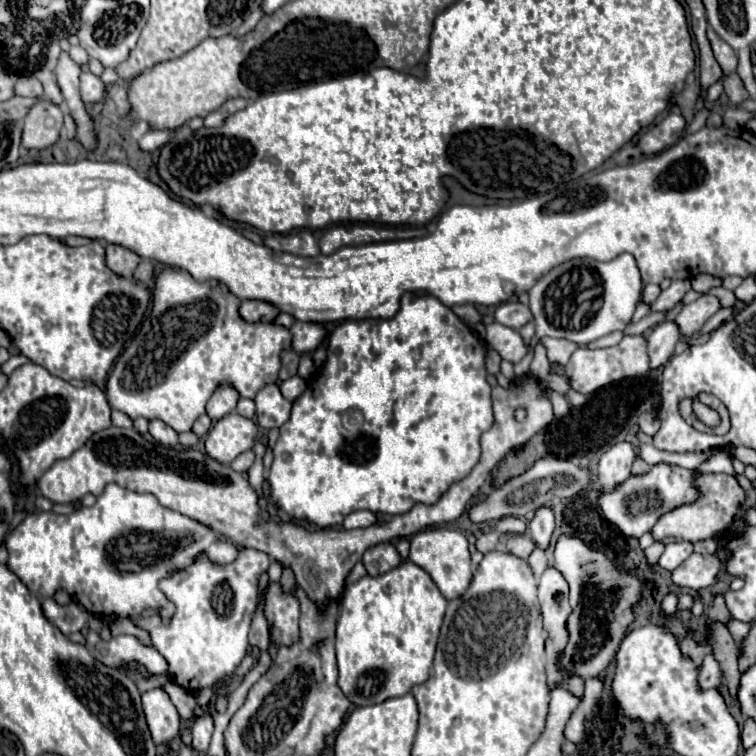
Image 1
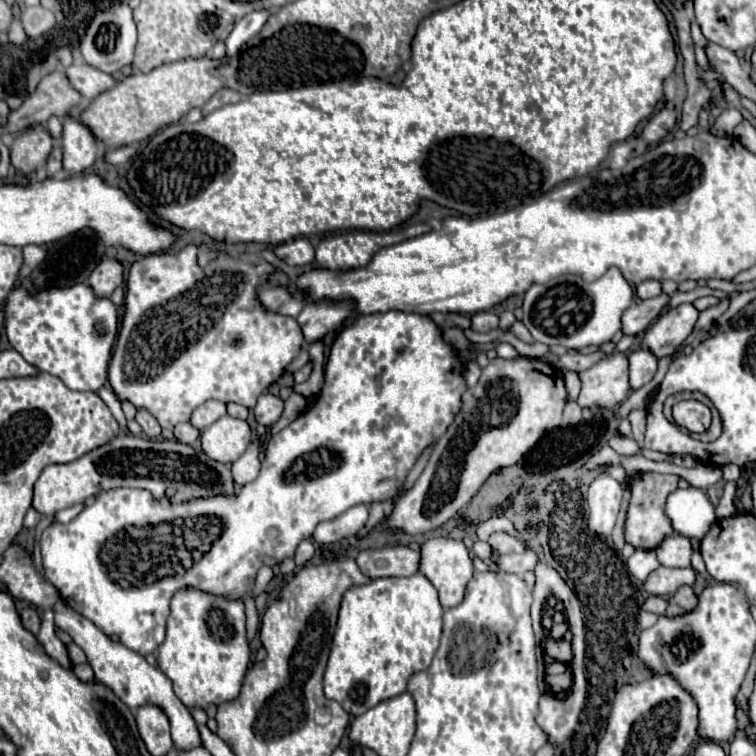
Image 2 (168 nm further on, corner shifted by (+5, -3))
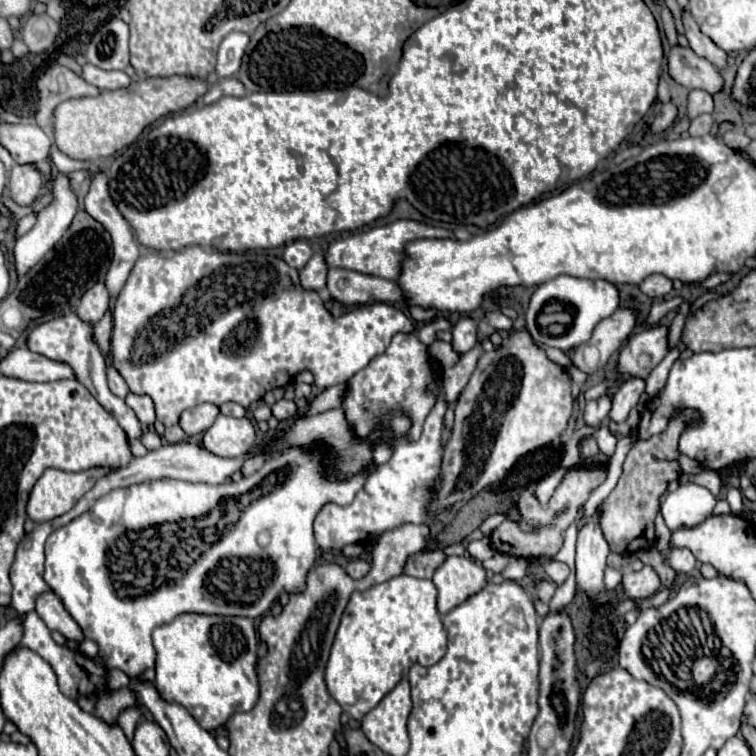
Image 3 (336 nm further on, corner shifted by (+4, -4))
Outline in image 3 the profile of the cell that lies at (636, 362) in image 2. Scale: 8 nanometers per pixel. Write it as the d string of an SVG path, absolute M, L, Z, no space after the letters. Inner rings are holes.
M628 376L612 398L612 410L608 414L610 420L616 424L622 424L628 412L638 404L638 398L642 392L644 392L644 380L638 376Z

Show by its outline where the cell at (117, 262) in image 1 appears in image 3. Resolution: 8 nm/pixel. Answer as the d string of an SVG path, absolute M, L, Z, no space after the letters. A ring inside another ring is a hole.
M100 280L82 296L76 312L82 320L96 324L104 316L104 312L108 310L108 304L110 304L110 292L108 292L104 280Z

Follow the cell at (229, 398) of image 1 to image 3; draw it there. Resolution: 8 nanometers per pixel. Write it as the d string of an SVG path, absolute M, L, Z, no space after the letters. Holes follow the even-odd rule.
M200 404L196 408L186 410L180 416L180 426L184 428L184 432L188 436L202 434L202 432L206 432L214 424L218 414L220 414L220 408L216 404Z

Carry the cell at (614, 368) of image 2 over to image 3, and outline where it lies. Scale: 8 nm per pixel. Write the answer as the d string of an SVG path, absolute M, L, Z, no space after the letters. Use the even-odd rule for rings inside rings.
M602 396L598 400L588 400L584 406L584 422L588 426L596 426L598 422L602 422L608 416L610 408L612 408L610 396Z

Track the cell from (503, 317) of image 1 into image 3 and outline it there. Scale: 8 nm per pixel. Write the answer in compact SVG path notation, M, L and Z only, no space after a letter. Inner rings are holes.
M468 316L468 318L458 320L456 326L454 326L454 330L452 330L452 334L454 334L454 342L452 342L454 350L468 352L470 348L474 348L476 342L478 342L476 332L478 332L478 322L474 318Z

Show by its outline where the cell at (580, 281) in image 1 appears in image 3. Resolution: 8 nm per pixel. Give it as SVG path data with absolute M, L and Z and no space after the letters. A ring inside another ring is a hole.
M558 276L556 280L544 282L534 290L530 306L524 316L534 340L568 352L588 342L596 324L612 316L618 308L620 308L620 292L612 282Z

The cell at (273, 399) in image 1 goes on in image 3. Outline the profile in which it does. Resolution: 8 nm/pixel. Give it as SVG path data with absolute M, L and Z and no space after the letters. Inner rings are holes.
M278 400L274 406L272 406L272 416L278 418L280 422L288 422L296 416L296 404L292 400Z

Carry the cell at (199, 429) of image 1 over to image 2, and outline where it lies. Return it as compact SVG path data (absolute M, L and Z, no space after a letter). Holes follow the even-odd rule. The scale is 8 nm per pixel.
M179 423L173 433L175 433L175 439L177 439L177 441L187 443L187 445L191 445L193 441L199 439L199 431L197 431L191 423Z

